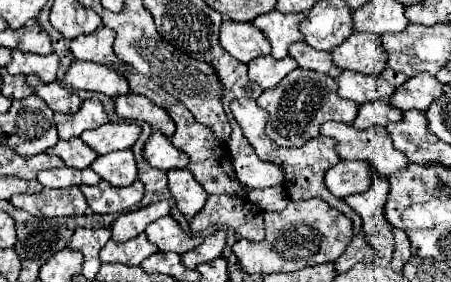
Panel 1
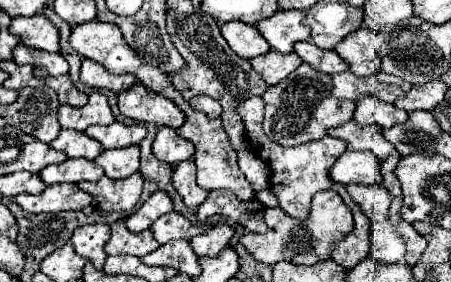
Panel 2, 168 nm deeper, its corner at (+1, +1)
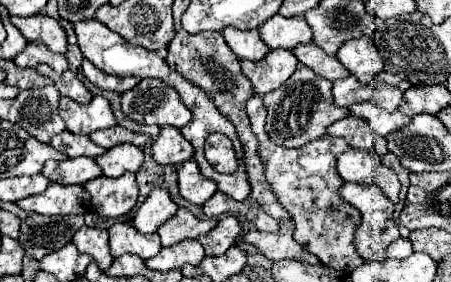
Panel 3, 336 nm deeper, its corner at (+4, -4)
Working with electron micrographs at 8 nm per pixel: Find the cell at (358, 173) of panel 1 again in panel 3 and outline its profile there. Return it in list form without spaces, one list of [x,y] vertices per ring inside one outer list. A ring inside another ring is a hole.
[[[346,150],[338,158],[338,174],[344,182],[356,182],[356,184],[376,184],[382,188],[382,192],[396,204],[400,182],[396,174],[386,168],[376,152],[366,150]]]

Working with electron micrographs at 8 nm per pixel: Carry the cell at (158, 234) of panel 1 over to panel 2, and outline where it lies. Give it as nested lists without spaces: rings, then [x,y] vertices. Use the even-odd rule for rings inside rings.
[[[171,211],[171,213],[161,215],[151,225],[151,231],[153,231],[155,239],[163,245],[163,243],[169,243],[173,239],[190,240],[195,235],[201,233],[201,225],[194,225],[189,219],[185,219],[181,213]]]

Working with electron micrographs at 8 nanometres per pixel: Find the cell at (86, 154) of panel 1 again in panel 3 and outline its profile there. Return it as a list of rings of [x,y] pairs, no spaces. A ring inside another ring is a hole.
[[[60,132],[52,138],[50,142],[52,148],[56,148],[58,152],[64,152],[68,158],[78,158],[78,156],[88,156],[88,158],[96,158],[102,156],[106,152],[106,148],[96,146],[88,136],[82,134],[72,134],[72,132]]]

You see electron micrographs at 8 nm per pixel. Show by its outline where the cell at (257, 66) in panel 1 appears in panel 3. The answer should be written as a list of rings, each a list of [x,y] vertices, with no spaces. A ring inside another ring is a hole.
[[[270,50],[260,62],[242,60],[242,72],[250,78],[258,96],[280,88],[294,74],[298,60],[290,50]]]

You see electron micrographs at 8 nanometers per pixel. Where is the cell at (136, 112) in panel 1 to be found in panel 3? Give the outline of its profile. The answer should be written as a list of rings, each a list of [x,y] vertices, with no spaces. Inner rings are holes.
[[[142,80],[138,86],[122,94],[122,112],[148,126],[174,126],[182,128],[190,122],[190,110],[178,100],[174,88],[162,80]]]

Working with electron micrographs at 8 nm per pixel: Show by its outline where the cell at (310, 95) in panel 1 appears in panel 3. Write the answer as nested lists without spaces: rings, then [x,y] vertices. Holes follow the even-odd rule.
[[[298,66],[296,72],[274,92],[264,94],[264,106],[268,110],[266,116],[266,132],[270,140],[284,148],[300,148],[322,134],[326,134],[326,128],[346,118],[350,112],[348,108],[340,108],[332,102],[332,82],[326,82],[324,78],[316,76],[310,68]]]

